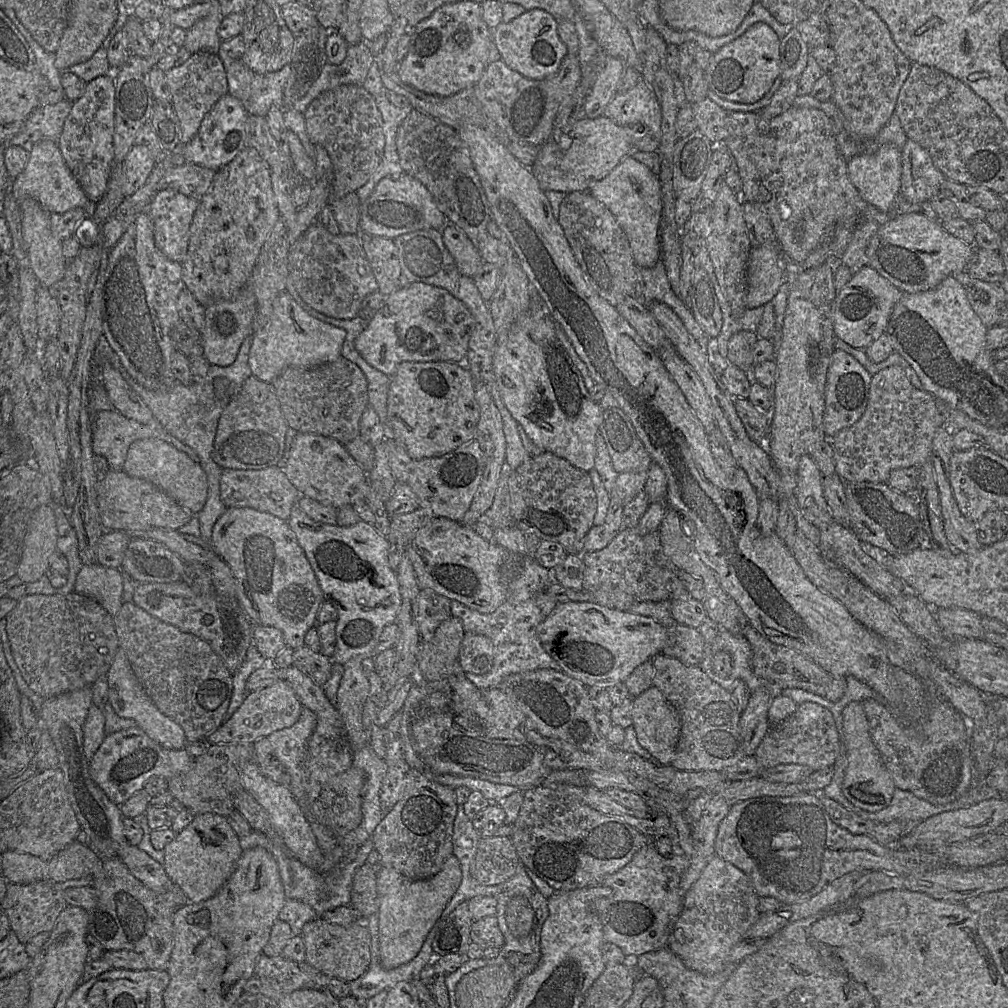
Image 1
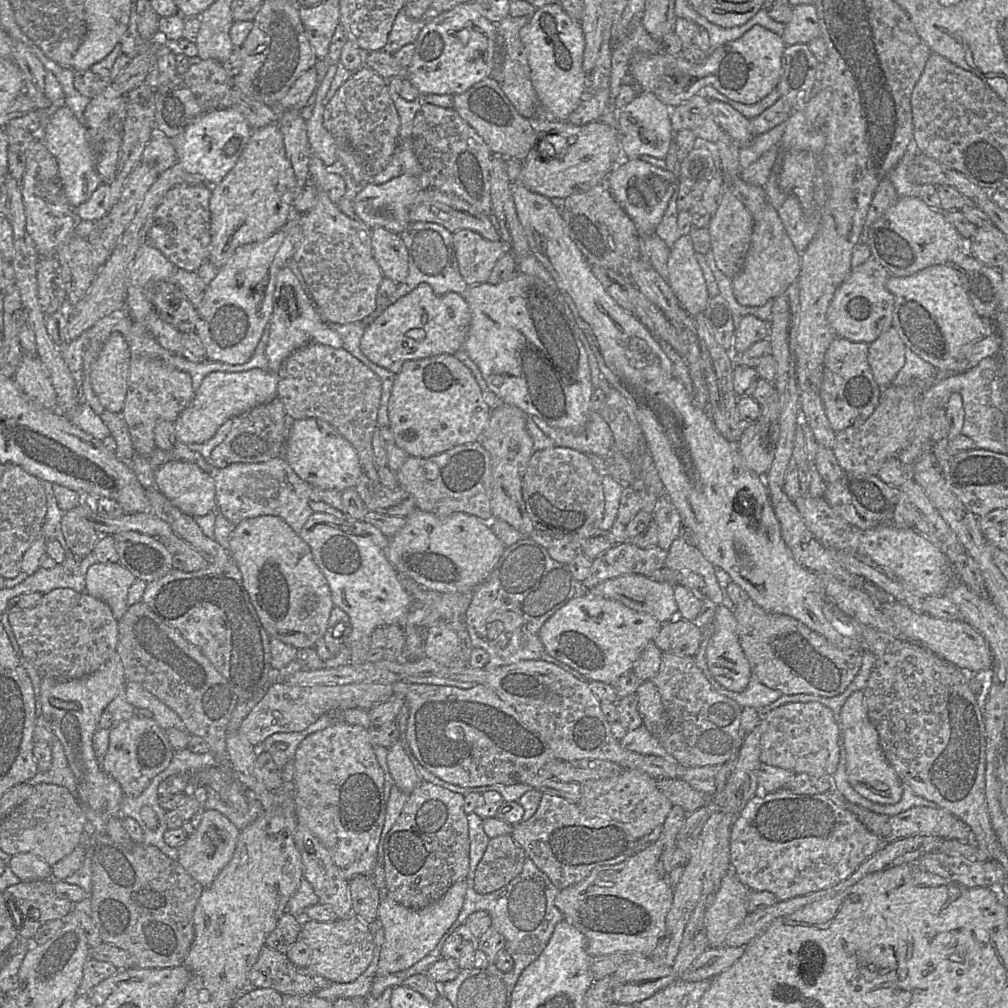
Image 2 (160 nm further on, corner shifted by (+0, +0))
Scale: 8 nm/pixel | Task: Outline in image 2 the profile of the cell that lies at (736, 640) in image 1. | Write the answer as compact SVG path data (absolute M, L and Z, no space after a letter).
M751 675L747 688L742 692L730 691L718 682L710 682L710 684L718 693L734 700L742 708L753 707L762 709L783 695L780 691L763 685L754 675Z

